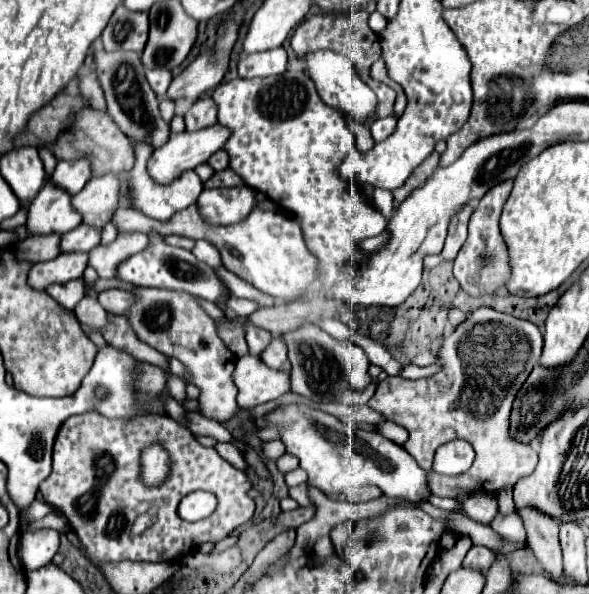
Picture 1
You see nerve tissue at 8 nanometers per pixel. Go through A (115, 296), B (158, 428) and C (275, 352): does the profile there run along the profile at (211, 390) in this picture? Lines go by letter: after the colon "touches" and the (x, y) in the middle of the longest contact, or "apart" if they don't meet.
A: touches (131, 303)
B: apart
C: apart

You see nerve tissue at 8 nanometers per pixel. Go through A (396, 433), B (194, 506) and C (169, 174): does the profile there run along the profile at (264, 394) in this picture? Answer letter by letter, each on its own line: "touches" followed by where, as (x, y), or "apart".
A: apart
B: apart
C: apart

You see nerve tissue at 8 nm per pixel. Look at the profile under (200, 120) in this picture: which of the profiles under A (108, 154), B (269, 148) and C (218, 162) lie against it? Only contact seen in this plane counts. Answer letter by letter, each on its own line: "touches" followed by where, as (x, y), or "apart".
A: apart
B: touches (215, 106)
C: apart

